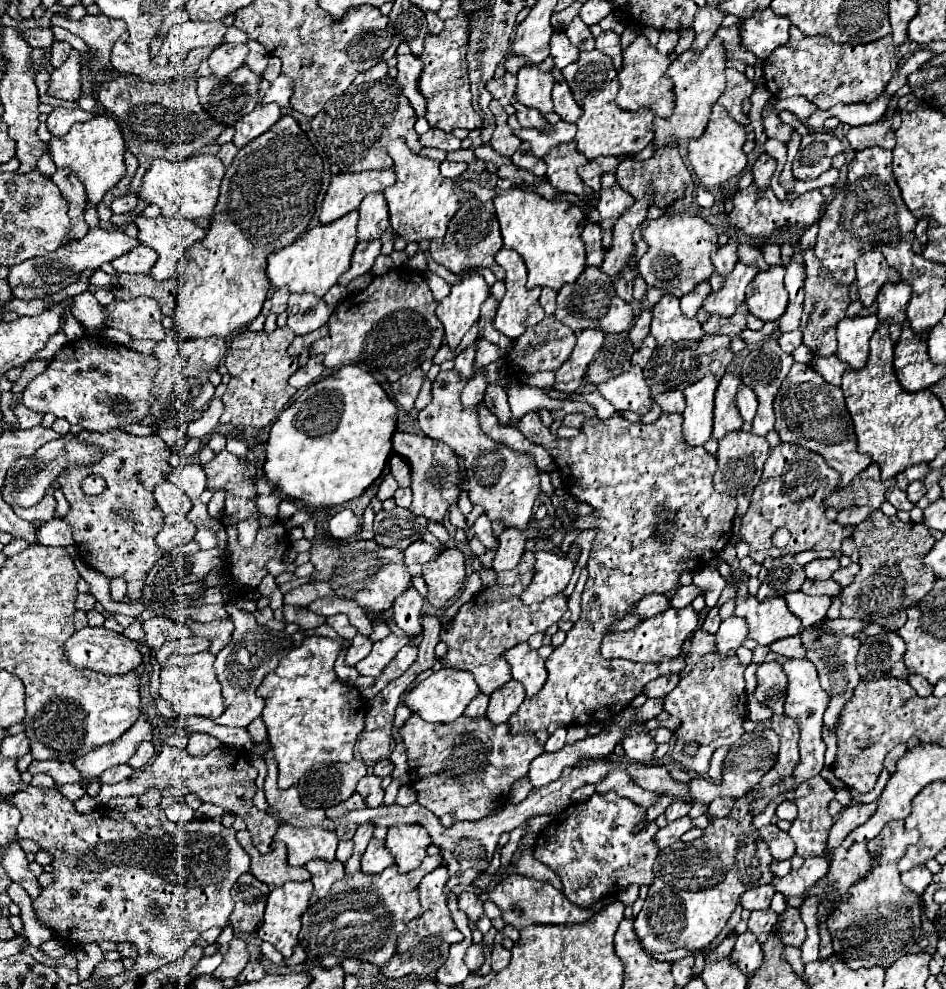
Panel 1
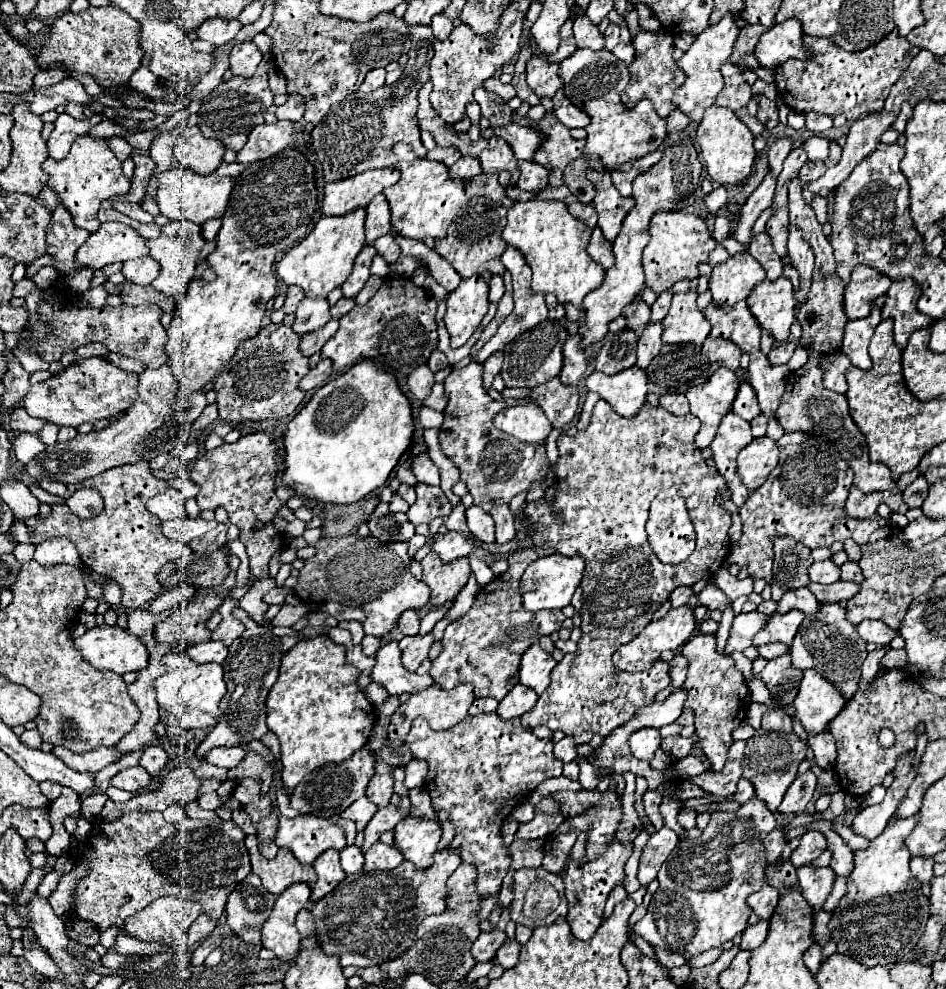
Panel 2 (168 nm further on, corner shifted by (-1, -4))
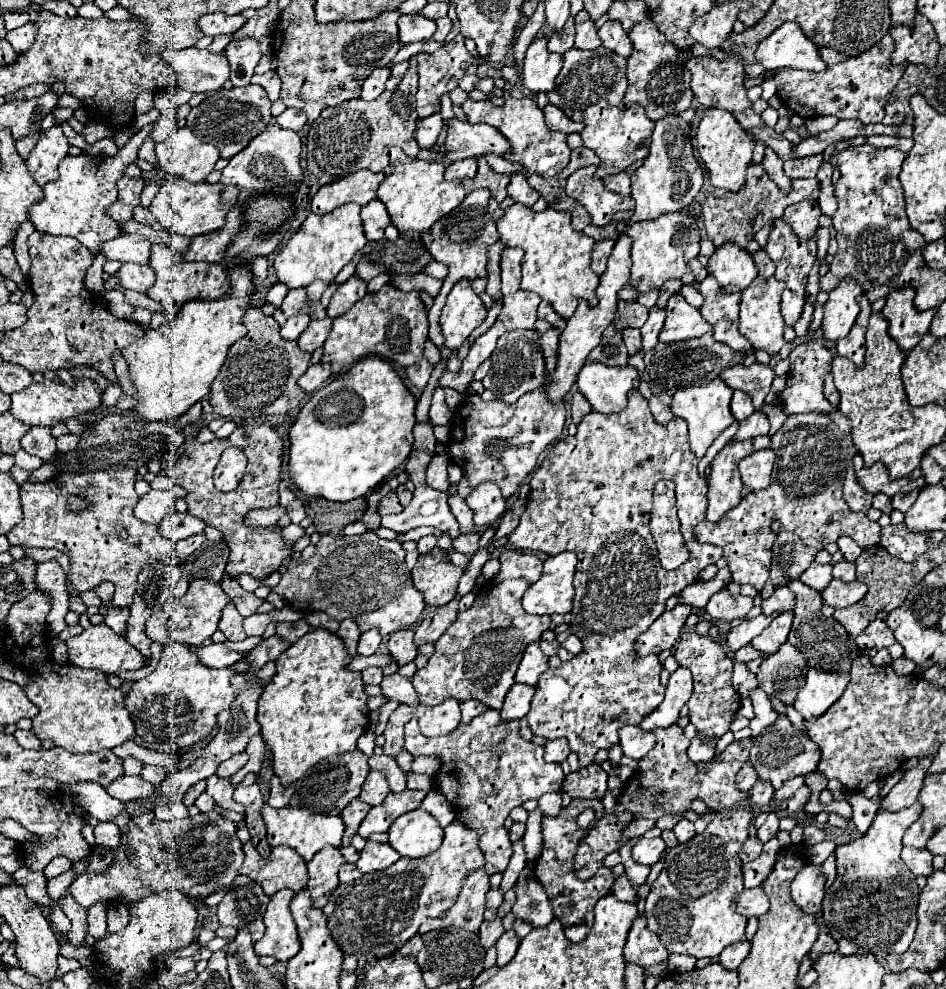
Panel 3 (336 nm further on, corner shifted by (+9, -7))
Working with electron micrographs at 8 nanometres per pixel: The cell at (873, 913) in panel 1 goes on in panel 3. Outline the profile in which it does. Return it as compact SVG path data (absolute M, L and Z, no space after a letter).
M921 803L901 811L881 811L869 831L847 845L835 849L837 877L823 897L823 919L839 943L841 955L873 953L885 967L889 953L905 953L913 941L917 925L919 887L901 859L901 839L911 823L921 815Z

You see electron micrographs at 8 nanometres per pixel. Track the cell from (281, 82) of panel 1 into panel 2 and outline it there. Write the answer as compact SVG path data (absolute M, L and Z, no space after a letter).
M287 94L287 102L277 108L275 116L279 120L291 120L291 122L301 120L303 118L303 96Z

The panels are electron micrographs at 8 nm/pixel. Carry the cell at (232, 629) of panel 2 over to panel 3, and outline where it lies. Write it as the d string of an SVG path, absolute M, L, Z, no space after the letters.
M229 603L221 615L219 621L219 629L223 631L227 641L243 641L247 635L243 631L243 617L239 615L239 611L235 609L233 603Z

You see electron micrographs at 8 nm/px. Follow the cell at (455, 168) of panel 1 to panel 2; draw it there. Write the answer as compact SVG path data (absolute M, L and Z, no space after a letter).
M459 158L459 162L455 162L449 168L449 178L459 178L459 180L471 180L473 176L479 176L481 164L477 158Z

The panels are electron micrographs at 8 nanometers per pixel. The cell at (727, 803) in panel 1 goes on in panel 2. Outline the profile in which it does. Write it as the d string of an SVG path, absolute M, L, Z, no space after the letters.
M739 780L739 784L737 784L737 794L733 794L731 796L731 800L733 802L739 802L739 804L743 804L743 802L747 802L747 800L751 800L755 796L755 790L753 790L753 786L751 786L751 782L747 782L747 780Z

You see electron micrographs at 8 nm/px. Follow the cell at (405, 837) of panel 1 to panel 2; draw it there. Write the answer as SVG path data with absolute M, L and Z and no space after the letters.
M407 816L395 826L393 834L395 848L405 856L405 860L411 860L415 868L431 866L441 838L441 826L437 822Z

